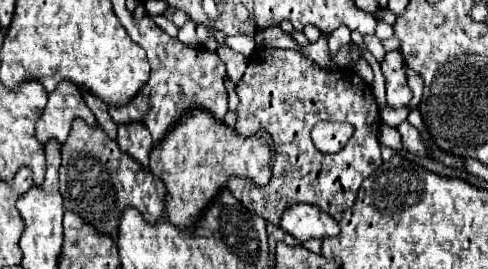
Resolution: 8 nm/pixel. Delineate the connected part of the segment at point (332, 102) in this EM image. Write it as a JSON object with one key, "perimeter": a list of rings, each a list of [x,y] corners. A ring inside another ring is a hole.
{"perimeter":[[[256,47],[248,57],[248,67],[236,93],[240,99],[236,109],[238,133],[248,137],[258,129],[266,129],[274,141],[276,159],[266,187],[254,187],[248,179],[230,177],[228,189],[246,209],[264,217],[268,223],[280,225],[284,209],[292,203],[310,203],[328,215],[350,209],[362,181],[382,165],[378,147],[380,111],[372,87],[352,67],[322,69],[296,51]],[[318,121],[350,123],[354,125],[354,135],[342,151],[334,155],[322,153],[310,139],[310,131]]]}

